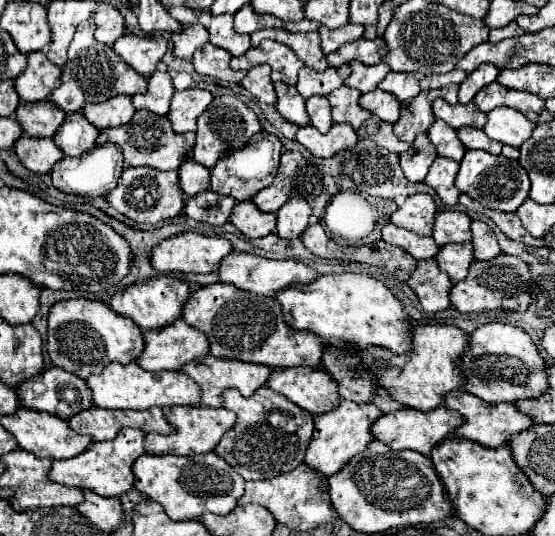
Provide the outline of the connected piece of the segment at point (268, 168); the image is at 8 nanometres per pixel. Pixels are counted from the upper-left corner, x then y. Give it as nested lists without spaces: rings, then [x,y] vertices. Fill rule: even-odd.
[[[260,131],[258,141],[252,141],[244,149],[238,149],[218,159],[216,167],[212,169],[212,191],[216,191],[218,195],[232,195],[238,201],[252,199],[258,191],[262,191],[274,181],[280,165],[280,155],[282,155],[280,139],[268,131]]]

